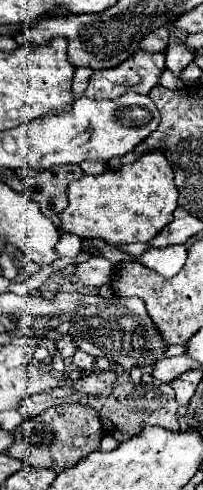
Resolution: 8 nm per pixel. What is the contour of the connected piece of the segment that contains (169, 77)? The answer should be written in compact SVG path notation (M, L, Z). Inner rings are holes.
M164 70L164 72L162 72L162 76L160 76L160 84L164 84L168 90L176 90L176 88L182 88L182 86L184 86L184 84L182 84L182 80L180 80L178 76L170 74L168 70Z

